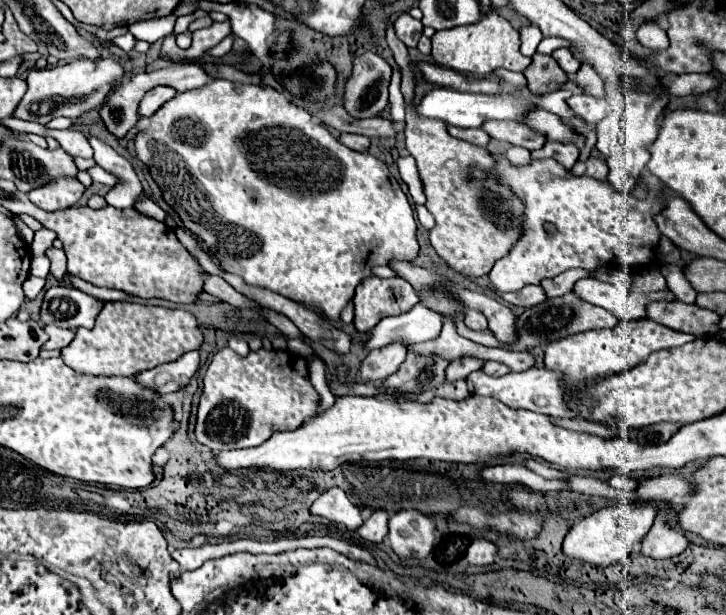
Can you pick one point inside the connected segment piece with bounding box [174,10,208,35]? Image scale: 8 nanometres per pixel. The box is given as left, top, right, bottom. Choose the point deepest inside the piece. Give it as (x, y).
(182, 23)

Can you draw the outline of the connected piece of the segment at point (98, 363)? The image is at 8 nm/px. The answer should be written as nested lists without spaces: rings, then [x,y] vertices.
[[[106,302],[94,328],[80,328],[74,340],[62,348],[64,362],[84,374],[136,376],[142,370],[172,362],[204,342],[204,328],[192,312],[170,310],[138,302]]]

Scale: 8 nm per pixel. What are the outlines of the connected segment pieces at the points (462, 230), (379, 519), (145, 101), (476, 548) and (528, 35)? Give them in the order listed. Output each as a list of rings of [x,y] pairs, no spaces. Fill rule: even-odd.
[[[392,24],[386,32],[388,46],[394,54],[396,64],[402,70],[402,96],[406,100],[406,148],[416,158],[420,178],[424,182],[426,194],[426,208],[436,218],[436,226],[430,230],[430,242],[436,252],[450,264],[450,268],[478,278],[488,274],[496,260],[504,258],[508,250],[514,246],[516,238],[520,238],[520,222],[524,220],[524,204],[512,196],[506,186],[498,182],[486,180],[472,180],[468,176],[468,166],[478,166],[480,170],[492,170],[492,154],[486,148],[478,148],[470,142],[456,140],[446,132],[444,122],[432,122],[432,118],[420,118],[414,108],[414,86],[416,76],[412,62],[408,58],[408,48],[396,38]]]
[[[376,510],[360,528],[358,534],[368,540],[368,542],[382,542],[388,534],[388,512],[386,510]]]
[[[156,86],[152,90],[148,90],[140,102],[140,108],[138,108],[138,114],[140,116],[152,116],[156,114],[156,110],[166,104],[170,98],[174,98],[176,90],[174,88],[168,88],[168,86]]]
[[[476,538],[476,540],[472,542],[472,546],[468,548],[466,558],[468,558],[470,564],[488,566],[488,564],[494,562],[496,552],[498,552],[498,548],[496,548],[494,542],[490,542],[490,540],[486,540],[486,538]]]
[[[524,26],[520,30],[520,40],[522,40],[522,46],[520,46],[520,52],[524,56],[534,56],[540,40],[542,40],[542,32],[536,28],[536,26]]]

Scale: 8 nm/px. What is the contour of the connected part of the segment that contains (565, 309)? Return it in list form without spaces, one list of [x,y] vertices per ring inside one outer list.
[[[568,292],[560,298],[550,298],[534,308],[524,310],[524,314],[518,318],[518,342],[510,350],[532,350],[534,346],[546,346],[552,340],[560,340],[578,332],[594,330],[594,328],[612,328],[618,324],[616,316],[604,308],[592,306],[590,302],[578,298],[574,292]]]

